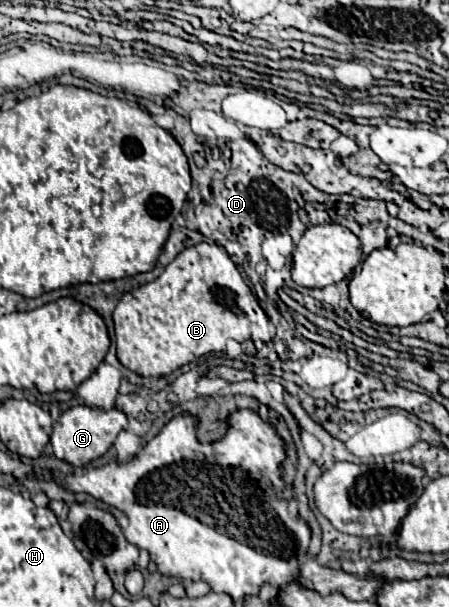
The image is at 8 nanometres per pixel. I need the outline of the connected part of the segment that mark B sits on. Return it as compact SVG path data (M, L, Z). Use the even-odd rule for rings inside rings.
M201 242L197 246L185 248L153 282L123 294L117 308L113 310L113 324L115 324L115 344L117 344L117 358L119 362L139 376L169 376L177 368L195 362L199 356L209 352L223 352L225 342L229 338L243 342L243 340L261 340L270 342L276 334L276 328L265 314L263 308L245 280L241 278L237 266L229 258L227 250L217 244ZM215 288L227 288L235 294L235 308L227 308L225 304L217 302Z

